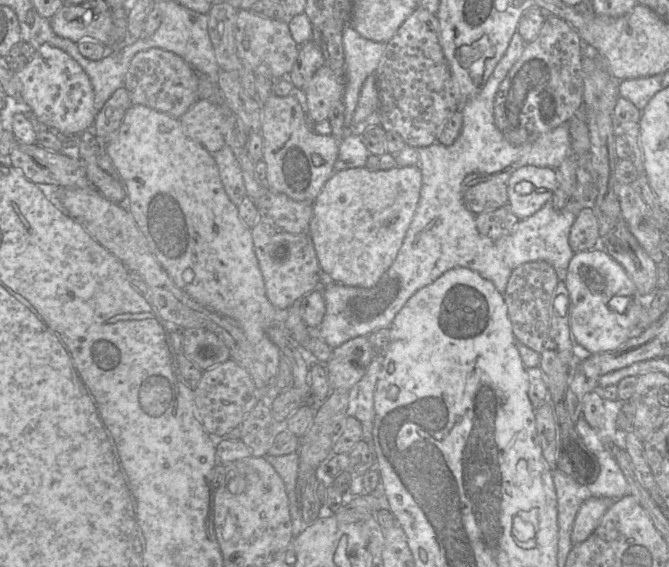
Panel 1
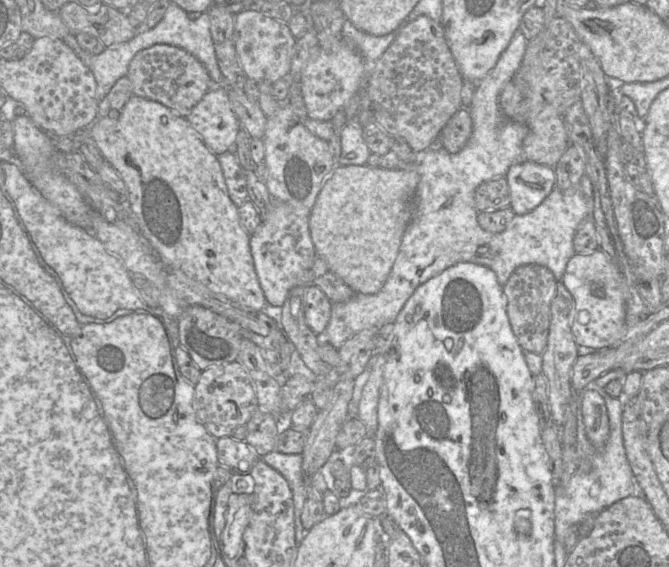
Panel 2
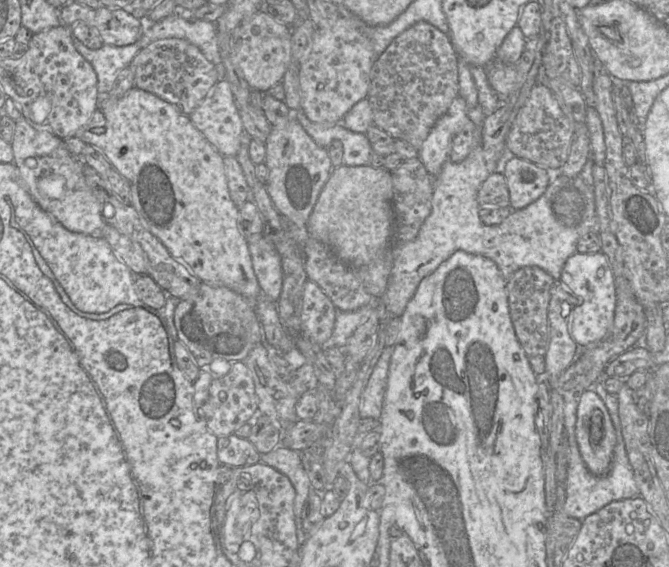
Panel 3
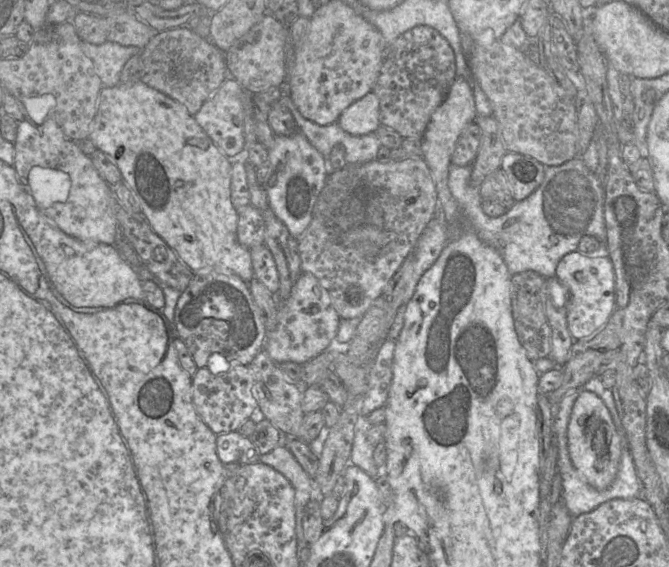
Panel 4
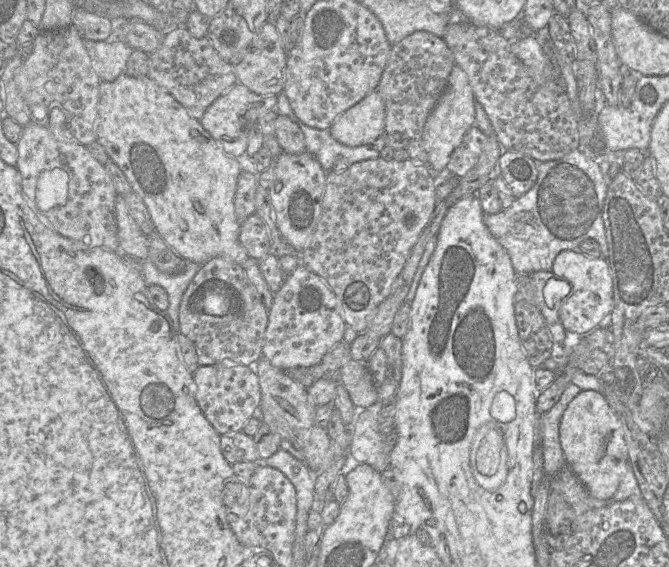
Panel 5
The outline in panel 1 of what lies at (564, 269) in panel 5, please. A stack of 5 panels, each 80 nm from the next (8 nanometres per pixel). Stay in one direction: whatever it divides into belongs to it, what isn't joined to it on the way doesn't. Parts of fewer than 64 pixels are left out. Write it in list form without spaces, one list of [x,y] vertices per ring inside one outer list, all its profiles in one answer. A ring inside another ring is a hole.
[[[602,247],[575,253],[570,261],[564,282],[571,297],[570,327],[573,340],[590,354],[614,351],[638,331],[643,331],[640,330],[640,311],[647,305],[649,297],[640,294],[625,269]],[[615,295],[626,296],[630,299],[630,304],[624,313],[618,313],[609,308],[608,302]]]

